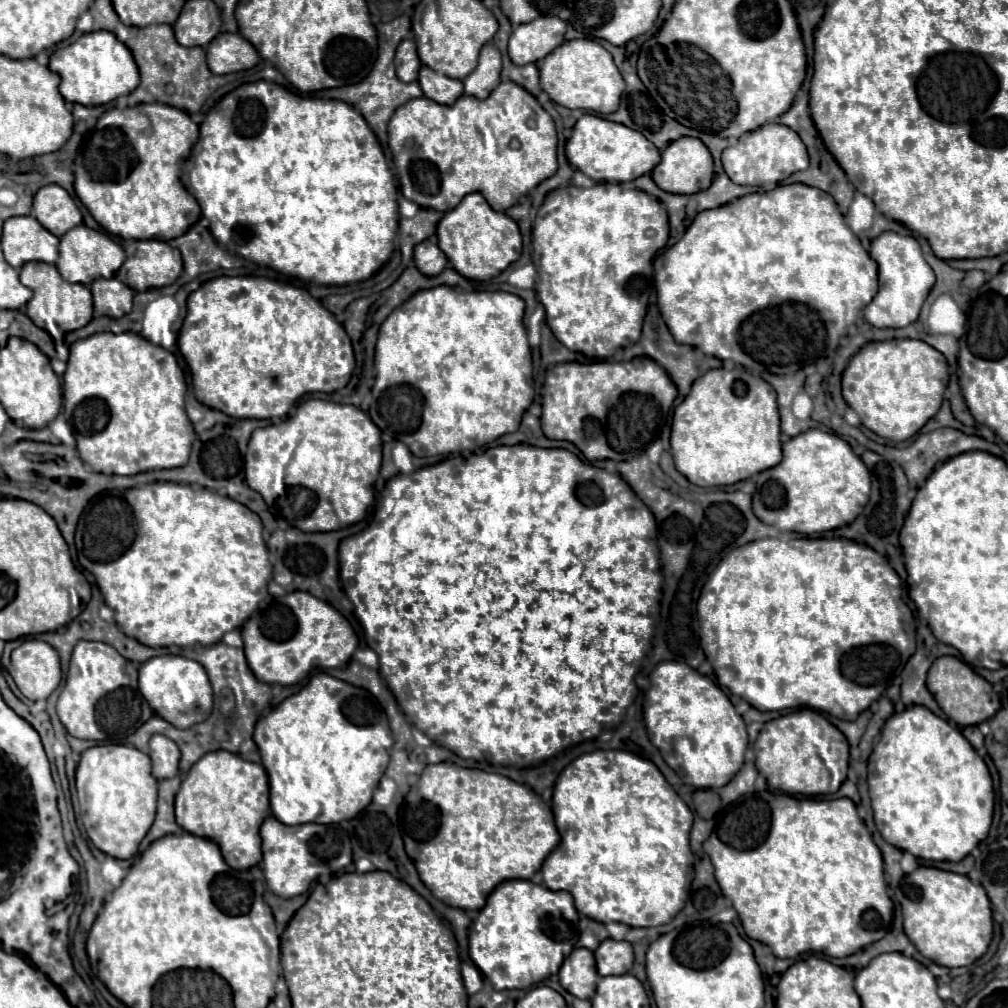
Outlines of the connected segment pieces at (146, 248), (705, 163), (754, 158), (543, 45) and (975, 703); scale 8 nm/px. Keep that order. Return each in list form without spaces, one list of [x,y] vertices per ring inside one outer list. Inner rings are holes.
[[[128,240],[124,250],[126,284],[136,292],[168,286],[182,272],[180,252],[162,240]]]
[[[680,138],[674,140],[664,152],[660,162],[652,170],[652,180],[656,182],[658,188],[674,194],[692,194],[708,188],[708,184],[714,178],[712,170],[712,156],[708,148],[698,140],[698,138]]]
[[[764,124],[754,132],[744,134],[738,142],[722,152],[724,172],[734,184],[764,186],[786,180],[790,174],[808,168],[808,152],[800,136],[782,124]]]
[[[540,16],[528,24],[520,24],[508,42],[510,60],[518,66],[538,62],[564,42],[566,22],[558,16]]]
[[[942,656],[934,660],[926,684],[932,696],[936,698],[936,702],[940,704],[940,708],[944,710],[944,714],[954,724],[980,724],[984,720],[990,720],[1000,708],[1000,700],[992,690],[992,684],[986,682],[968,664],[964,664],[954,656]]]

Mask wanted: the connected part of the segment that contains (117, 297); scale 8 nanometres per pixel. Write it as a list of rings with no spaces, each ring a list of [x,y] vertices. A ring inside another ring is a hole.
[[[98,278],[90,286],[94,296],[94,314],[122,318],[132,310],[134,292],[116,278]]]

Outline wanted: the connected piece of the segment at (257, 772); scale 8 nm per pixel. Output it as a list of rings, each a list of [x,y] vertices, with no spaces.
[[[226,750],[202,756],[190,768],[176,794],[178,826],[194,836],[216,842],[226,864],[234,870],[252,868],[262,860],[260,824],[268,816],[268,808],[268,776],[264,766],[248,762]]]

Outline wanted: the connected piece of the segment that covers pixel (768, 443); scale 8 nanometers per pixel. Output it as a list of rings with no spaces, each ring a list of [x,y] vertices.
[[[736,366],[734,370],[714,368],[694,380],[688,396],[674,408],[670,448],[674,456],[676,470],[684,474],[692,484],[702,488],[728,486],[746,480],[762,470],[776,466],[782,460],[780,448],[780,414],[776,404],[774,388],[764,380],[752,376],[748,370]]]

